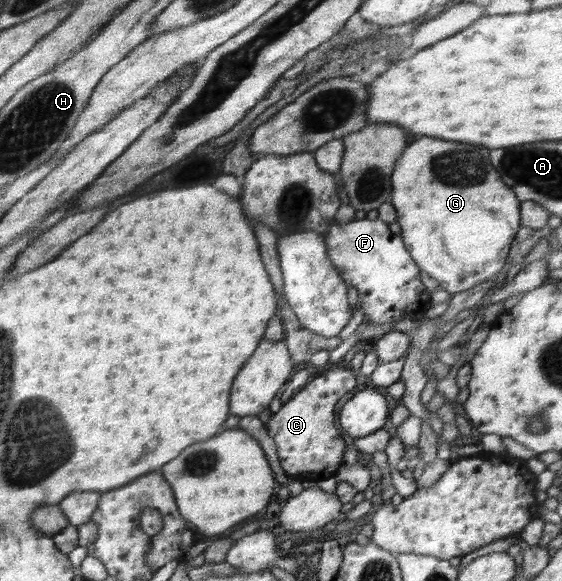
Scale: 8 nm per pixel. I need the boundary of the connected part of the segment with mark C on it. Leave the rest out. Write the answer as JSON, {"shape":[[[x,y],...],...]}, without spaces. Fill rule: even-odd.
{"shape":[[[334,366],[317,374],[313,381],[297,390],[277,413],[272,413],[266,429],[277,445],[277,458],[288,477],[317,483],[335,476],[335,470],[344,461],[345,452],[345,442],[335,426],[335,404],[355,392],[355,386],[357,382],[351,368]]]}

